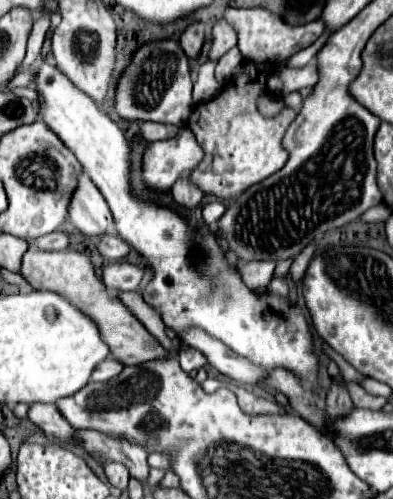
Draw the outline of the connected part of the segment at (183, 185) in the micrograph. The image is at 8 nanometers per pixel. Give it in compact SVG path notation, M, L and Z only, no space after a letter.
M184 174L180 176L174 186L172 186L172 194L174 194L174 200L186 208L196 208L196 204L204 198L204 192L194 184L190 182L190 174Z

